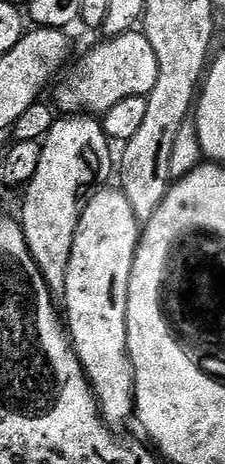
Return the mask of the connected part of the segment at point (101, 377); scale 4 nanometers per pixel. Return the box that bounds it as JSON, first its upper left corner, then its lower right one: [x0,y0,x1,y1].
[63,186,140,426]

